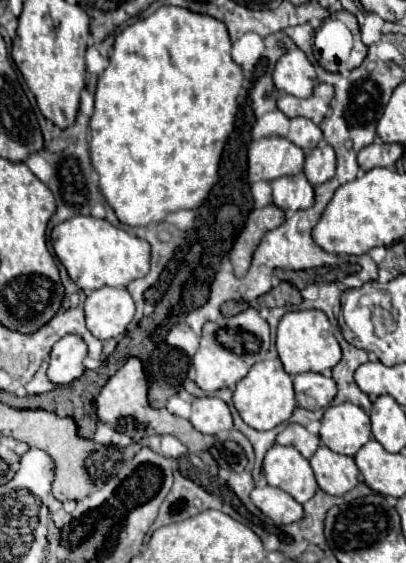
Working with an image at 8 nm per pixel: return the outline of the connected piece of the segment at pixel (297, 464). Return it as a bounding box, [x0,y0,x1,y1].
[263,445,317,503]

